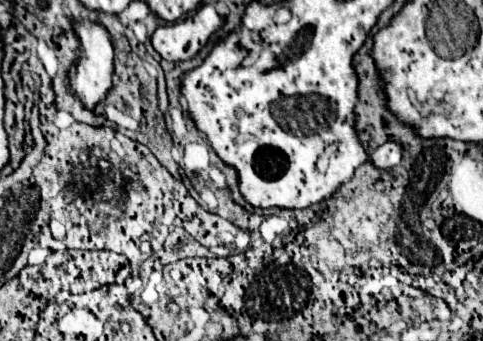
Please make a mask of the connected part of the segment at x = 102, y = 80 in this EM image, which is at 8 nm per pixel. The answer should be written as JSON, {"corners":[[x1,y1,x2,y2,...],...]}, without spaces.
{"corners":[[74,21,72,31,80,41,78,49,78,61,74,63,72,71,68,73,68,89,72,97,82,101,82,105,88,111,94,111,96,105,106,99,108,91,112,89,112,77,114,77,114,47,108,29,102,23,84,23,84,21]]}

